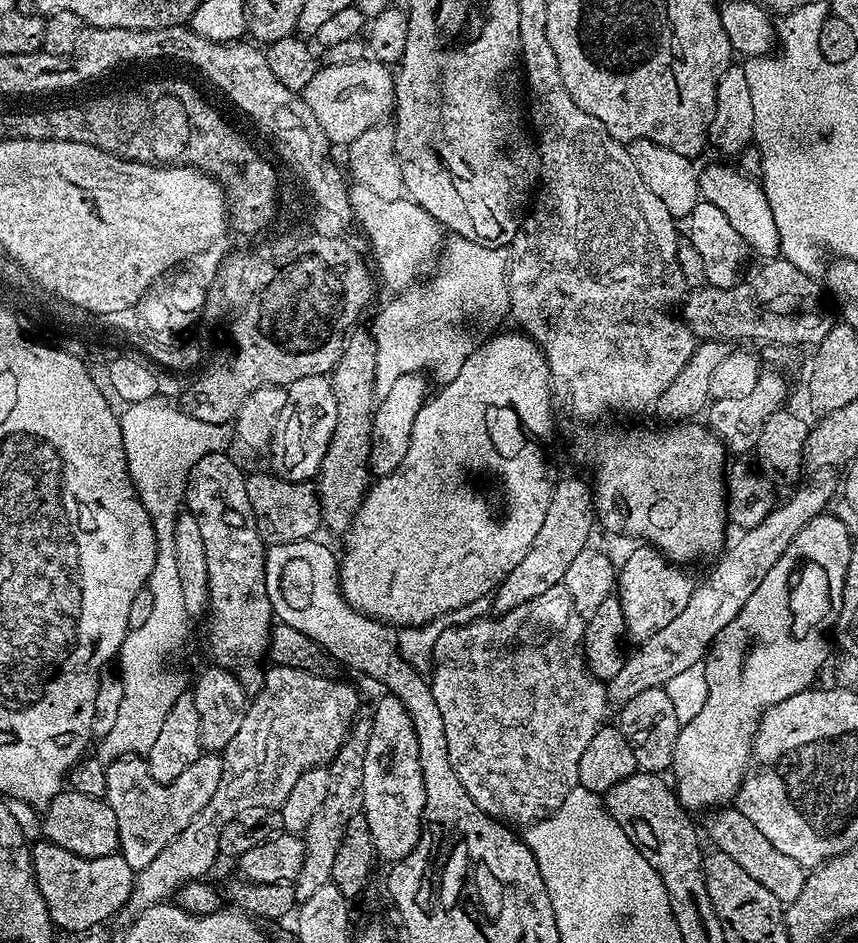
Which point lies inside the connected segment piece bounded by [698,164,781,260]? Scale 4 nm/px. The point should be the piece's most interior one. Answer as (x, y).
(742, 198)

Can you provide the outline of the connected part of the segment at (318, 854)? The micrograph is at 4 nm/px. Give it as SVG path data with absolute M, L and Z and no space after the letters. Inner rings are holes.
M368 714L357 715L348 729L348 737L342 746L332 756L327 765L330 774L330 783L322 807L310 818L310 826L302 834L304 841L304 857L302 858L302 871L294 882L297 901L310 898L320 887L332 883L332 867L334 858L338 855L338 845L342 843L342 833L346 831L346 822L354 818L364 807L362 798L362 770L366 762L366 746L370 743L370 730L372 718Z

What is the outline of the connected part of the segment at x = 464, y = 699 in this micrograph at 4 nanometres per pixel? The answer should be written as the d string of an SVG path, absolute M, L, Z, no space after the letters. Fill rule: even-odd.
M563 584L546 590L546 594L538 594L526 606L518 606L509 612L501 612L495 618L472 620L469 624L459 624L456 627L447 627L439 633L433 659L430 668L430 683L434 702L438 702L438 711L442 713L442 722L446 726L446 750L450 750L450 766L454 766L454 774L466 786L466 794L474 798L474 802L487 816L494 816L501 822L511 822L513 825L527 826L538 820L545 820L552 816L562 802L566 802L566 794L579 785L578 762L582 759L582 750L590 738L605 723L604 715L610 709L608 690L605 681L593 676L584 661L584 625L585 617L574 606L574 598L570 590L566 590Z

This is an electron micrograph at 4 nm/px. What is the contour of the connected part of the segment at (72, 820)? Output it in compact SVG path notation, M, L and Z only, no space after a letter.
M65 790L58 793L42 812L43 839L62 846L82 858L102 858L117 855L120 838L114 810L110 810L107 799L88 797L84 793Z

